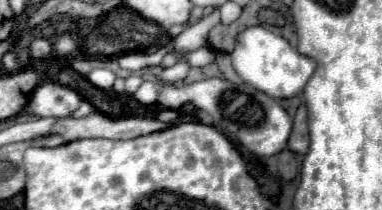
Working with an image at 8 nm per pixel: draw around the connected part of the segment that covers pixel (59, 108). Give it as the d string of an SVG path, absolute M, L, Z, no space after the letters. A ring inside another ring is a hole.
M43 82L29 102L31 112L41 118L59 118L59 116L71 116L81 106L81 96L59 84L59 82Z

